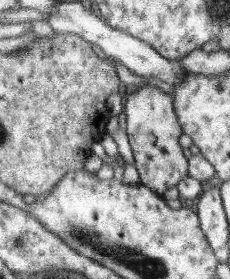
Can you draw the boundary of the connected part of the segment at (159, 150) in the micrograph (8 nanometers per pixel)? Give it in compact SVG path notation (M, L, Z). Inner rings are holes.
M146 85L127 97L125 102L126 134L129 136L135 167L141 179L140 184L160 195L188 177L188 159L182 151L180 137L184 134L175 102L162 89Z

